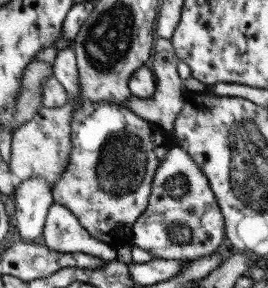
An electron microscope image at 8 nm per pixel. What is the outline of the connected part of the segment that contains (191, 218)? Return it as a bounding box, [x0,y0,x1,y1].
[132,147,225,260]

